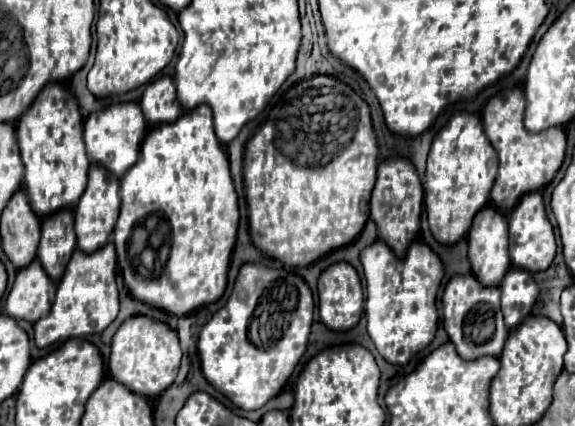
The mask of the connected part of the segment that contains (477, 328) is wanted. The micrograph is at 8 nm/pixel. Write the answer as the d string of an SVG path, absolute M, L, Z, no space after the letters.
M474 274L452 276L442 294L444 308L444 328L456 352L464 360L474 360L480 356L500 356L502 346L508 338L508 330L500 312L498 286L482 286Z

